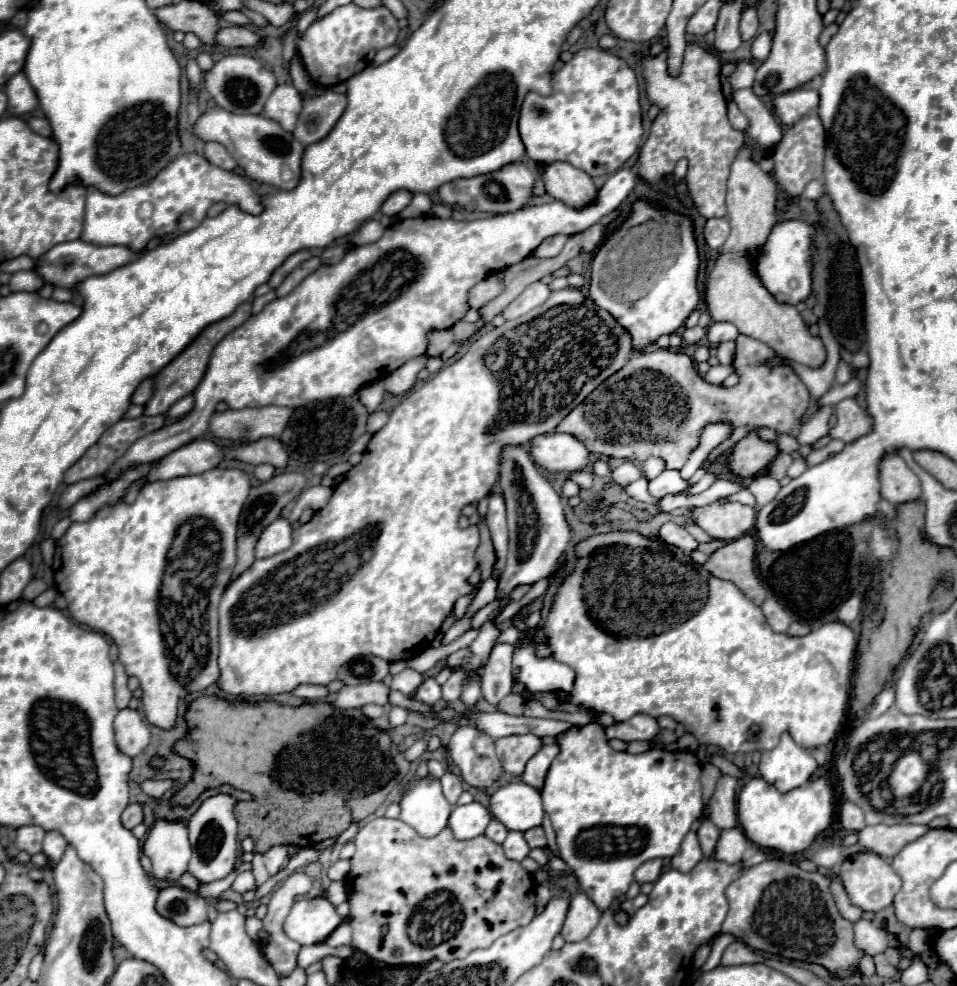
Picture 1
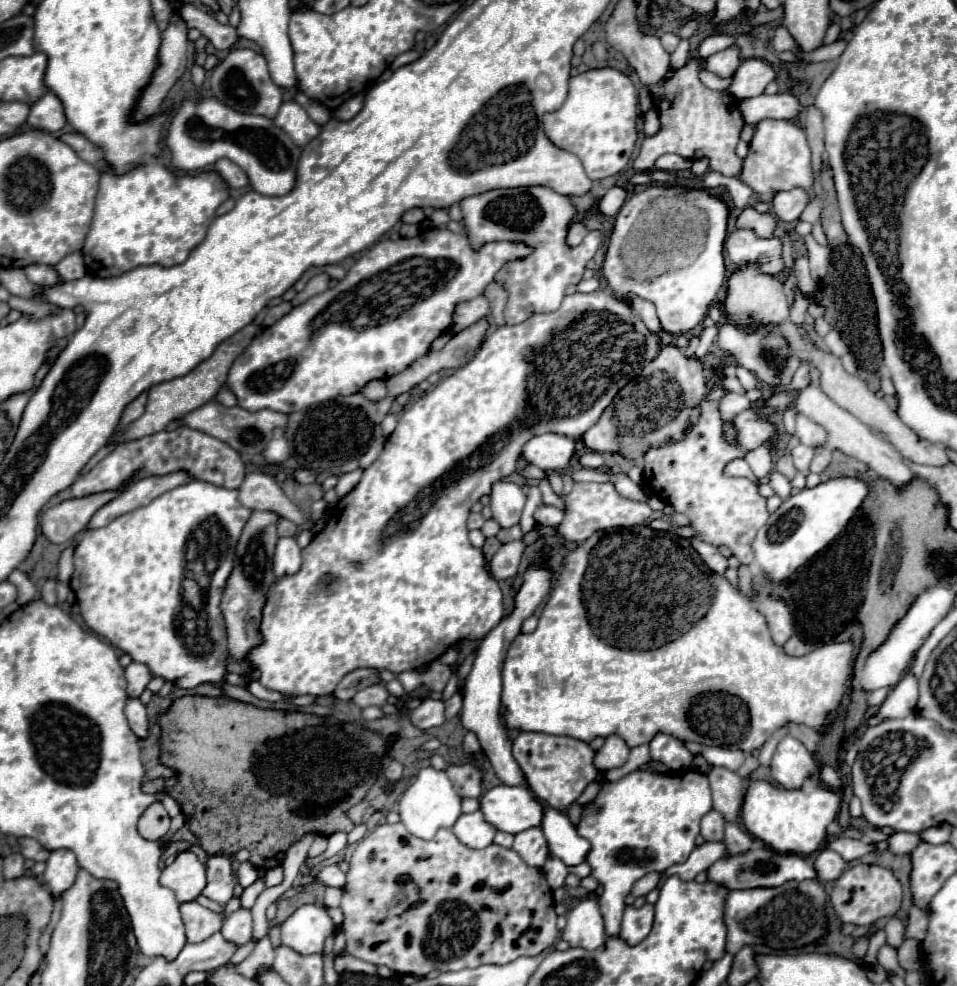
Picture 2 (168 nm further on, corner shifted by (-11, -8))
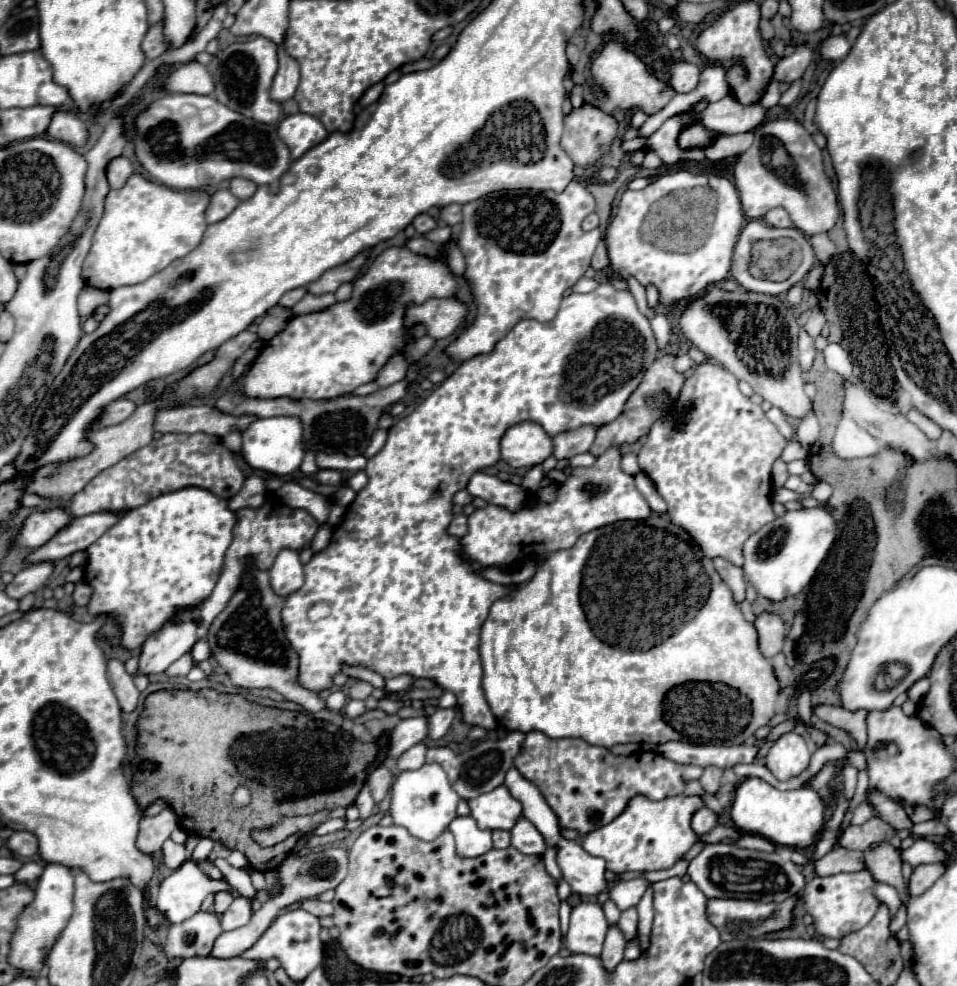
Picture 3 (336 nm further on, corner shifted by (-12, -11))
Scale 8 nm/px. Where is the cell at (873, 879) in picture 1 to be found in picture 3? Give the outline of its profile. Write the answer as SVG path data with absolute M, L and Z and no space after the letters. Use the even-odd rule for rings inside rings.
M868 869L856 871L856 873L838 873L830 877L814 875L804 887L802 901L806 913L814 919L814 933L816 937L826 939L842 939L848 933L854 933L868 925L868 921L874 917L880 901L874 897L874 877Z

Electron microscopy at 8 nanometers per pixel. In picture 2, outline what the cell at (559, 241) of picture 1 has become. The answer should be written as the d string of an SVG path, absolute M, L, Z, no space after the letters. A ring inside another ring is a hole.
M581 222L581 224L575 224L575 226L571 226L571 230L569 230L569 234L567 234L567 244L569 244L569 246L579 246L579 242L583 242L585 236L587 236L585 224L583 224L583 222Z

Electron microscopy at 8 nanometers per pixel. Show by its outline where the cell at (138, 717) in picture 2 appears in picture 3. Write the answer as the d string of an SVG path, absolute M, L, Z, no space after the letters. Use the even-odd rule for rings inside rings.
M108 659L108 681L110 681L110 685L120 701L122 711L134 711L134 707L138 705L140 691L136 689L132 675L126 673L122 661Z

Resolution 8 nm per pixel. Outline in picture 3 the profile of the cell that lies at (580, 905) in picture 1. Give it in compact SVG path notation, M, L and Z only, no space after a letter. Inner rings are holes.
M584 901L572 909L570 929L566 933L564 945L572 953L600 955L606 931L608 931L608 923L602 907L598 903Z

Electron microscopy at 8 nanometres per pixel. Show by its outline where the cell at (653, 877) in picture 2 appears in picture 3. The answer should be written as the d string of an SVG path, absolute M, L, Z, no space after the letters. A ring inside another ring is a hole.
M644 877L630 879L630 881L620 881L620 883L616 883L616 885L608 891L608 897L610 897L610 901L616 903L616 907L618 907L620 911L624 911L624 909L628 909L628 907L638 905L638 901L640 901L640 897L644 895L644 891L646 891L648 885L650 885L650 883L648 883Z

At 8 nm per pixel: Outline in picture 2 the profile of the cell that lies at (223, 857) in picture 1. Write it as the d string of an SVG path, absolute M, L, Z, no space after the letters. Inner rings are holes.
M213 854L207 862L207 886L203 888L203 896L221 906L233 898L233 888L237 884L233 862L233 856L227 854Z

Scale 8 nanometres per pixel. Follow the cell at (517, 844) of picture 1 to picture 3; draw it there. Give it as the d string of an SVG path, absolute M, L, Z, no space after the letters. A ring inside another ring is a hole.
M524 815L518 817L516 825L510 829L510 835L512 845L526 855L542 855L546 851L546 841L542 833Z

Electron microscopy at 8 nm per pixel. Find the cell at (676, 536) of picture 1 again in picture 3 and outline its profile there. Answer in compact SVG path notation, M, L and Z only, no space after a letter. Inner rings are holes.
M714 559L716 571L720 573L720 577L724 579L724 583L730 587L732 595L734 595L734 603L740 605L746 599L746 583L744 583L744 573L740 567L724 561L724 559Z

